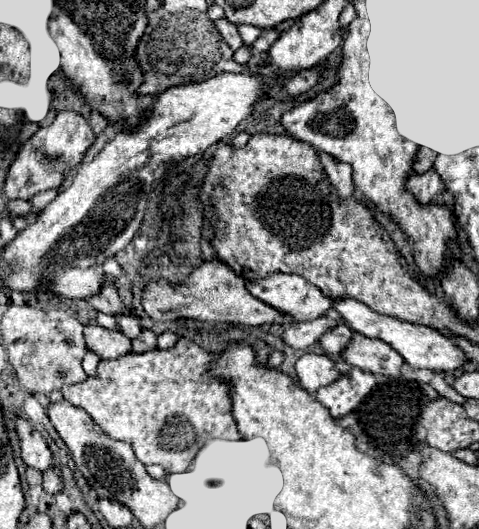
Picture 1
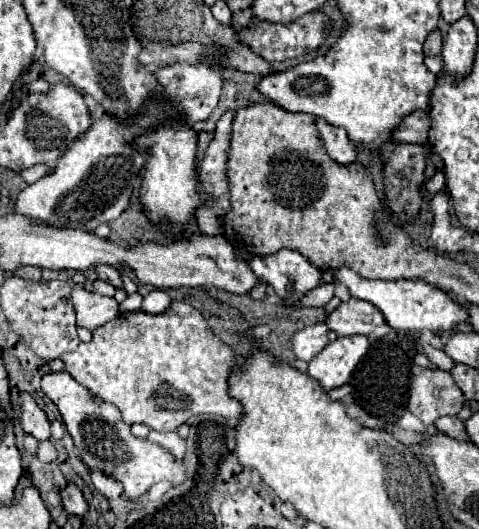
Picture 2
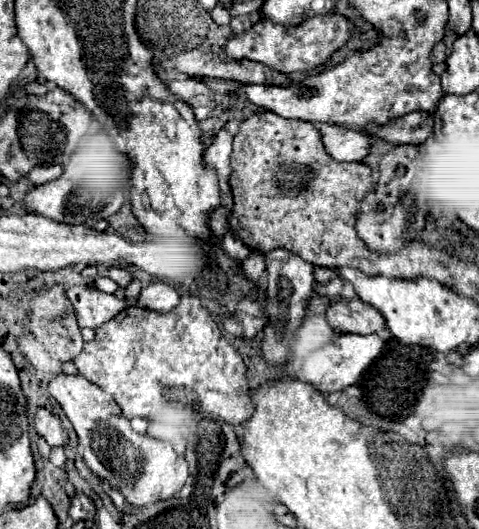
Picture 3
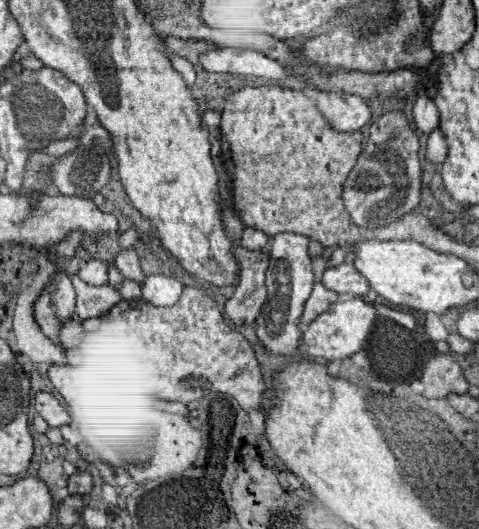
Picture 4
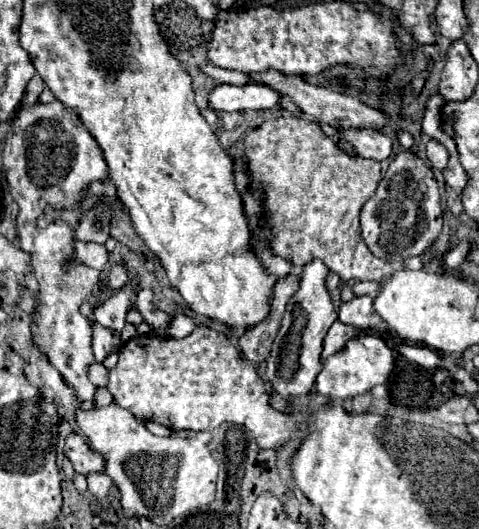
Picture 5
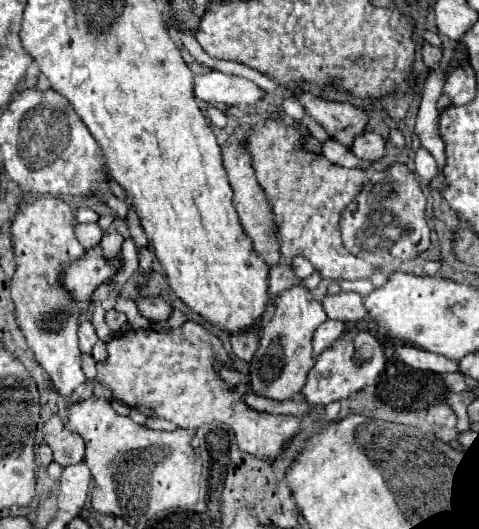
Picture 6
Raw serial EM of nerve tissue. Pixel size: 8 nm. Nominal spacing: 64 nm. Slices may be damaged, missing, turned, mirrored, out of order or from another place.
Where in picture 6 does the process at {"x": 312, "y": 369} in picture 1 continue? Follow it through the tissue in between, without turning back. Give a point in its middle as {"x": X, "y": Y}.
{"x": 331, "y": 330}

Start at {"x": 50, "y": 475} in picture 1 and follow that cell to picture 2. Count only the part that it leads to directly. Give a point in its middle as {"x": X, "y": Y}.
{"x": 47, "y": 453}

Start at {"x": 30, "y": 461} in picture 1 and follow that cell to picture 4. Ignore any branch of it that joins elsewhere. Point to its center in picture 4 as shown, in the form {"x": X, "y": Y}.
{"x": 49, "y": 408}

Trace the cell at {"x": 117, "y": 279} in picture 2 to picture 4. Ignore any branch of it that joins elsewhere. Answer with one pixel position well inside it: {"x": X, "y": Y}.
{"x": 129, "y": 263}

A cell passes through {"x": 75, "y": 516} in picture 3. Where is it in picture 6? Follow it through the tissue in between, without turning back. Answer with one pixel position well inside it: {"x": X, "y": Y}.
{"x": 79, "y": 528}

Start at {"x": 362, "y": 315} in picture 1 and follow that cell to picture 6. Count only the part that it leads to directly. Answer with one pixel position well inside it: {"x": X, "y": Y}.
{"x": 438, "y": 316}

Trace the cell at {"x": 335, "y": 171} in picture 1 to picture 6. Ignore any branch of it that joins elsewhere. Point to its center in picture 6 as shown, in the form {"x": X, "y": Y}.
{"x": 370, "y": 146}

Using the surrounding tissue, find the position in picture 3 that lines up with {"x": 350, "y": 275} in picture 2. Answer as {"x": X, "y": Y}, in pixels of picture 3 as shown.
{"x": 350, "y": 272}

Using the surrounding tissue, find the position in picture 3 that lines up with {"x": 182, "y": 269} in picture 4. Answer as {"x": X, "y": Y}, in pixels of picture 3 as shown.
{"x": 185, "y": 282}

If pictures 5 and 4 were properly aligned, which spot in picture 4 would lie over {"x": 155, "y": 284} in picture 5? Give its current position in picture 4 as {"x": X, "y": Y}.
{"x": 141, "y": 243}

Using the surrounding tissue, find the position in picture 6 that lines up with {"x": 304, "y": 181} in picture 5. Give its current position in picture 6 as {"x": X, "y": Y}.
{"x": 288, "y": 182}

